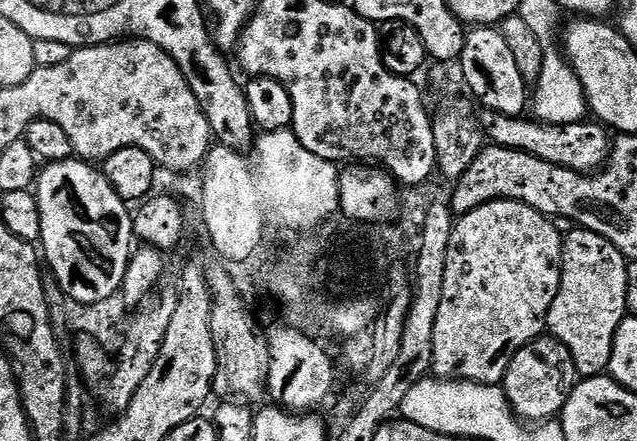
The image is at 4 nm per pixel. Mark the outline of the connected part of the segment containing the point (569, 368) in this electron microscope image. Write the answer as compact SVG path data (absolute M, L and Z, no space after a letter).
M545 334L514 354L502 387L517 417L531 422L548 422L559 417L577 383L578 373L570 350L562 342Z

